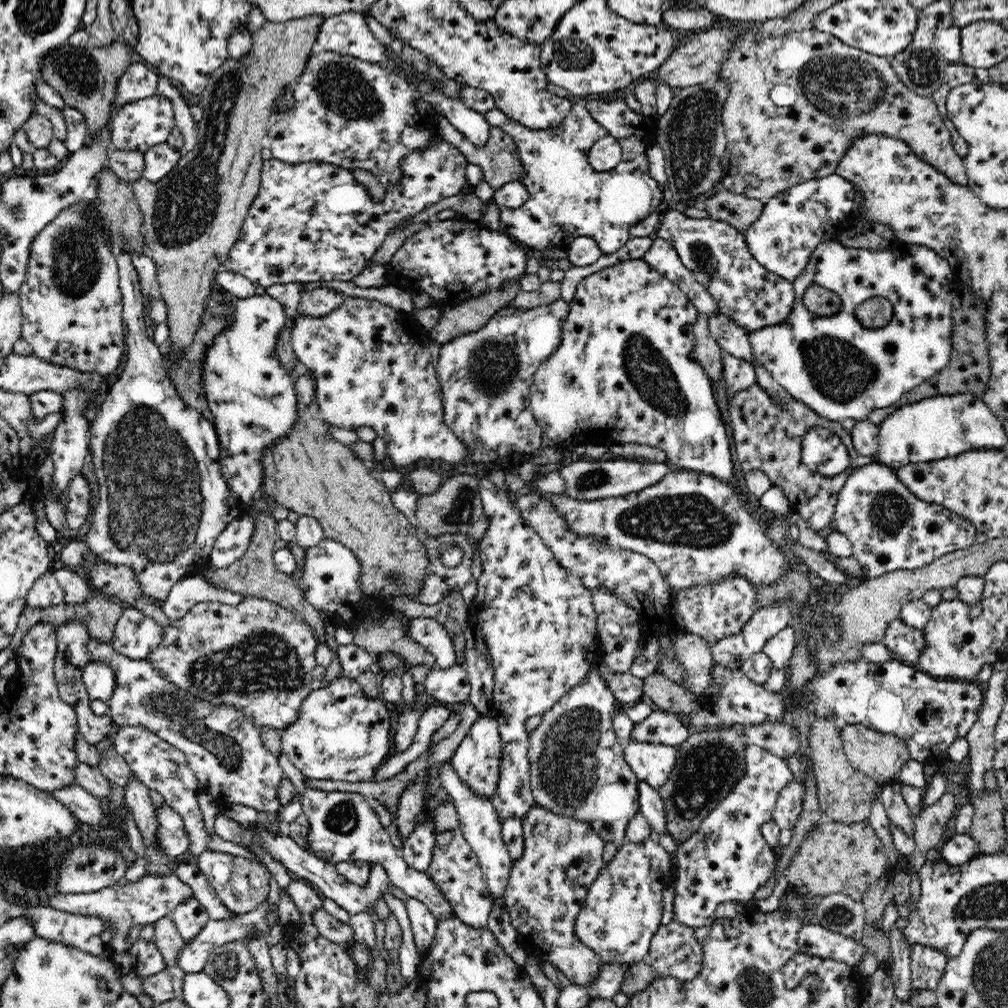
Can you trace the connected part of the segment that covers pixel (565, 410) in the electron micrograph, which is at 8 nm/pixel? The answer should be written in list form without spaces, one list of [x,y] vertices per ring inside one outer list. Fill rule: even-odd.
[[[643,258],[624,259],[612,266],[606,266],[604,270],[598,270],[594,274],[588,274],[584,280],[576,284],[574,298],[569,302],[569,314],[562,329],[561,343],[556,352],[549,356],[536,370],[534,382],[529,396],[530,408],[534,418],[540,425],[544,436],[557,443],[563,449],[581,451],[587,444],[602,442],[614,443],[638,443],[656,446],[667,454],[666,462],[674,469],[697,471],[706,473],[720,479],[722,482],[734,482],[734,464],[732,464],[732,450],[730,440],[726,434],[722,414],[718,411],[714,393],[712,393],[712,380],[706,374],[704,367],[693,355],[695,351],[695,336],[693,326],[697,322],[697,308],[690,302],[688,295],[680,290],[680,287],[668,280],[660,271],[652,268]]]

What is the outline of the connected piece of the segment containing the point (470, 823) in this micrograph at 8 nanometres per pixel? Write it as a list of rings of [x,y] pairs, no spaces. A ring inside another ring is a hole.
[[[449,771],[448,784],[452,795],[452,802],[458,812],[458,826],[462,836],[472,847],[473,853],[481,866],[487,887],[494,897],[502,897],[513,864],[508,847],[503,839],[501,820],[497,814],[492,798],[476,795],[474,790],[465,785],[455,771]]]

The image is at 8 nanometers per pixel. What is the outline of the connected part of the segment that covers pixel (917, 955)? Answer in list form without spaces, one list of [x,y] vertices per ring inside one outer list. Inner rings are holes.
[[[920,944],[911,945],[910,952],[913,988],[935,991],[948,961],[944,953],[934,947]]]

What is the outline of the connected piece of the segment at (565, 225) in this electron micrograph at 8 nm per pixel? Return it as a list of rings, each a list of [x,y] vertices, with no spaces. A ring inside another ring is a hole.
[[[579,100],[573,104],[570,114],[560,126],[544,130],[532,130],[495,107],[483,116],[490,126],[501,128],[516,143],[516,151],[523,166],[523,178],[518,182],[524,184],[529,192],[529,199],[520,208],[499,207],[500,226],[498,230],[506,233],[527,250],[535,252],[544,250],[548,246],[567,248],[577,236],[591,236],[596,240],[603,254],[612,254],[628,242],[630,229],[640,219],[657,212],[658,205],[666,198],[662,187],[648,173],[646,152],[639,154],[634,160],[620,162],[612,168],[612,171],[596,171],[591,168],[589,150],[596,141],[604,138],[609,132],[590,115]]]

